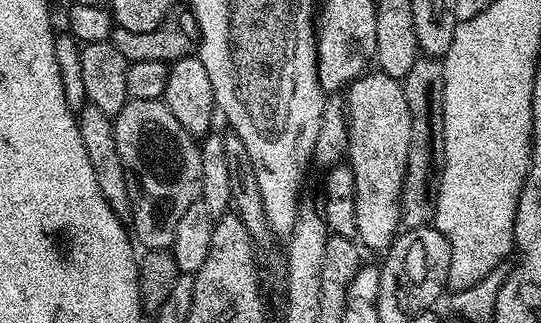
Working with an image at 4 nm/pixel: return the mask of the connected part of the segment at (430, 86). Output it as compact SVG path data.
M419 58L408 70L408 74L400 81L404 90L404 99L408 101L408 114L412 114L412 130L408 138L408 162L404 170L404 182L402 183L402 193L398 201L400 202L400 214L402 215L400 224L403 229L425 228L434 219L435 193L432 191L432 177L436 172L436 124L430 121L430 115L435 115L436 110L442 107L442 83L444 82L444 70L442 60L438 58Z

